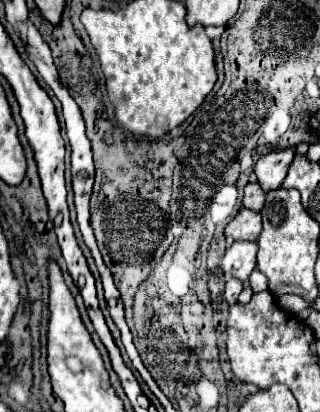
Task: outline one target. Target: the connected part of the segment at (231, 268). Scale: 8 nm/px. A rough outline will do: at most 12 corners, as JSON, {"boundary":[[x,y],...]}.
{"boundary":[[233,242],[221,262],[225,276],[247,282],[255,242]]}

